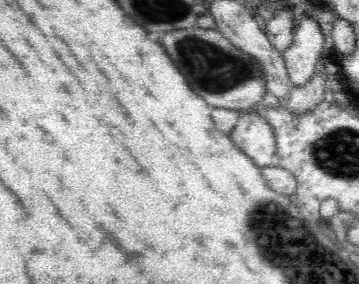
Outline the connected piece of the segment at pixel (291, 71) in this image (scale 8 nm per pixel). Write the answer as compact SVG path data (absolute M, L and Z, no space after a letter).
M302 16L295 23L293 44L283 50L289 79L294 86L305 86L313 74L321 51L323 50L323 34L317 21L312 16Z

